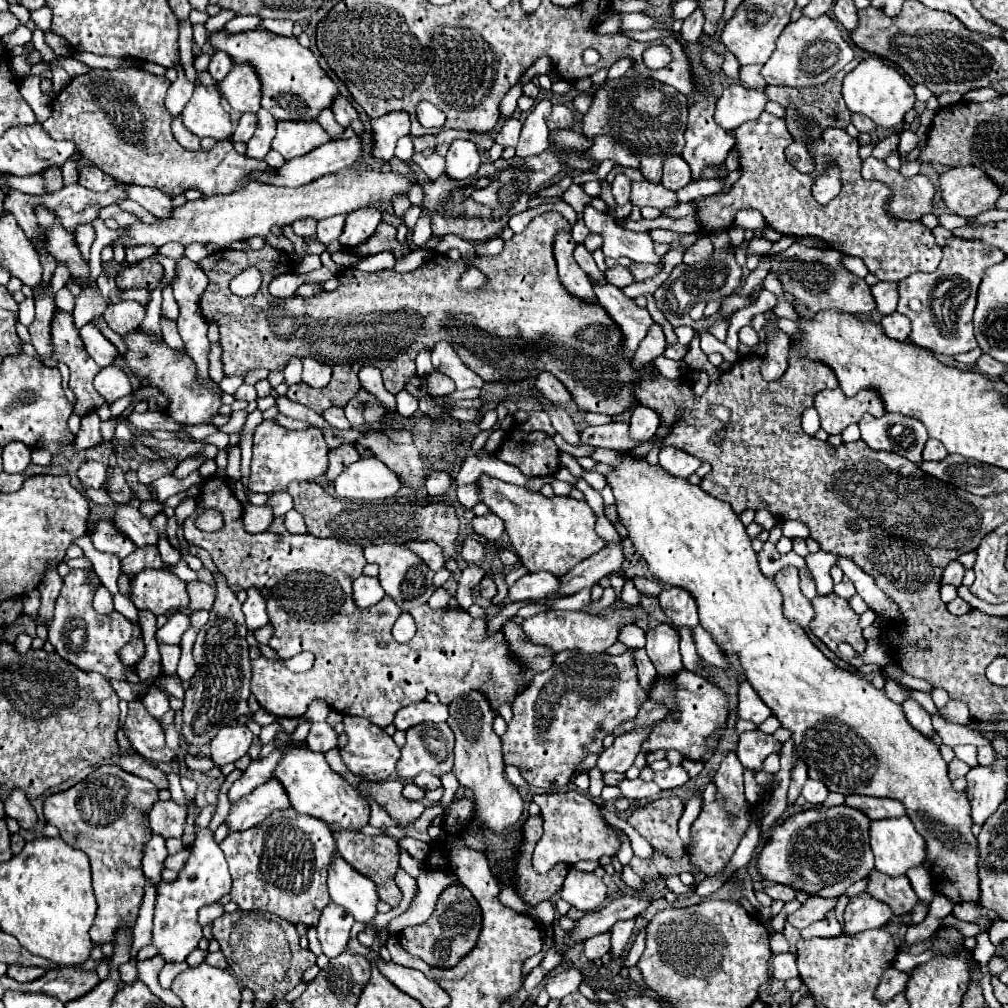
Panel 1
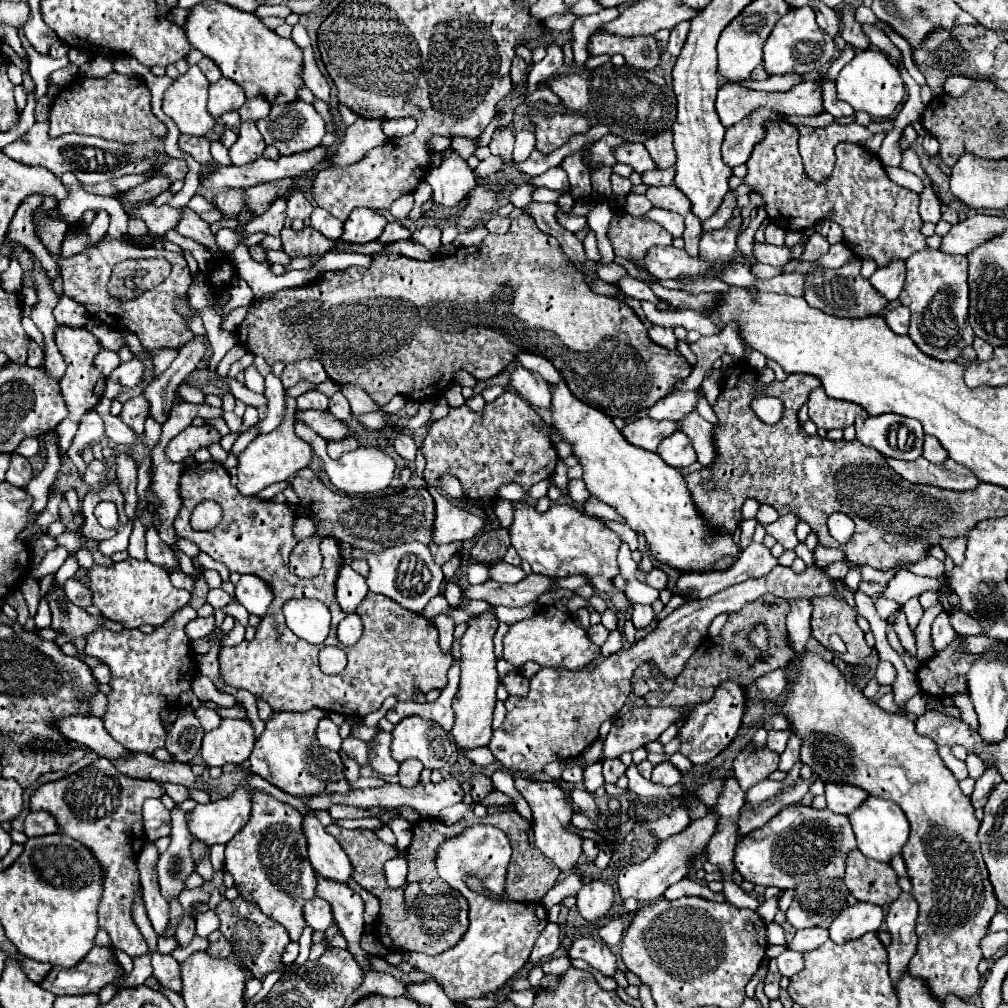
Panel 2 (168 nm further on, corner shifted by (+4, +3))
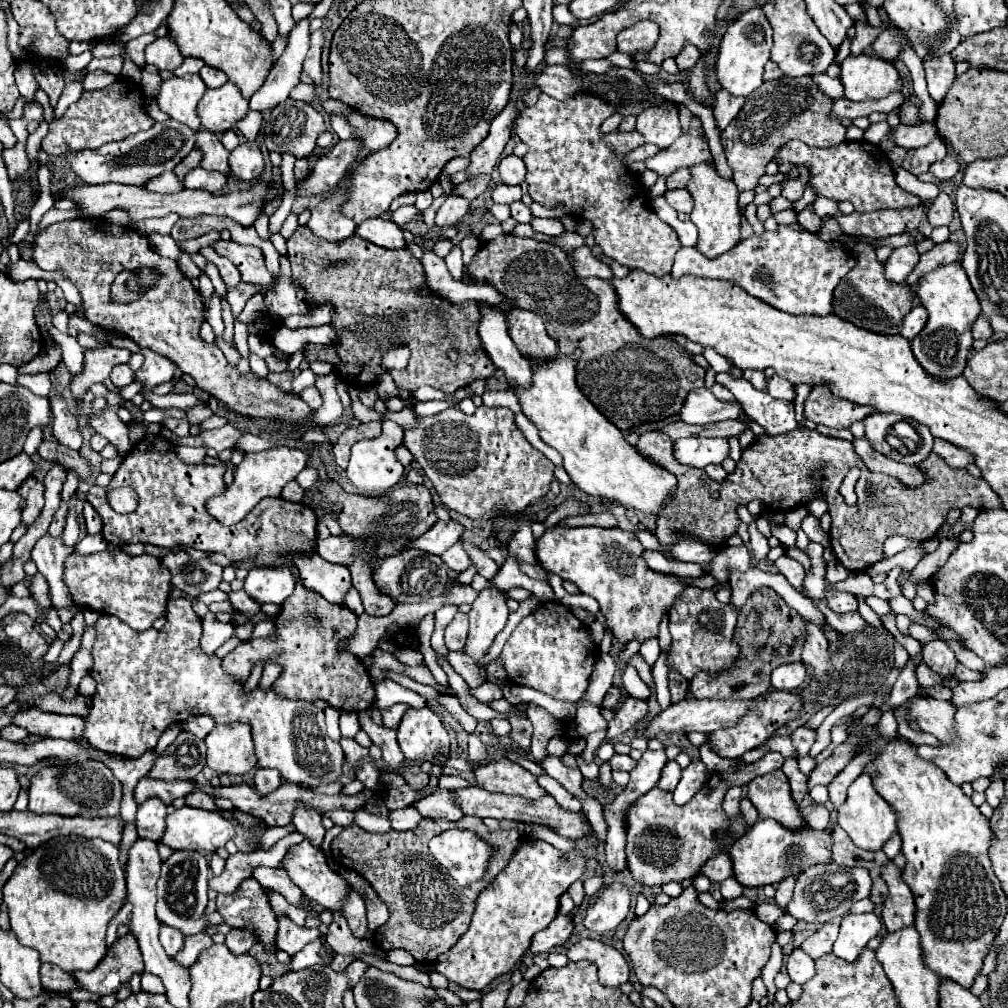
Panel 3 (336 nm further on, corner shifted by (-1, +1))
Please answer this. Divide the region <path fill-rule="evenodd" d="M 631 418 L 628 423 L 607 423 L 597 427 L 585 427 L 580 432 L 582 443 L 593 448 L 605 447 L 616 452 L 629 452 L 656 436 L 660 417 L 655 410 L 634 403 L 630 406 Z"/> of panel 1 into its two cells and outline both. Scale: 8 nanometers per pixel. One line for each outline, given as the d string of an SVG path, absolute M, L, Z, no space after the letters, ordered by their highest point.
M634 403L630 406L631 418L628 422L628 435L632 442L644 443L656 436L660 427L660 417L655 410Z
M607 423L597 427L585 427L580 432L582 443L593 448L605 447L616 452L629 452L631 448L638 447L640 442L632 442L628 435L628 423Z

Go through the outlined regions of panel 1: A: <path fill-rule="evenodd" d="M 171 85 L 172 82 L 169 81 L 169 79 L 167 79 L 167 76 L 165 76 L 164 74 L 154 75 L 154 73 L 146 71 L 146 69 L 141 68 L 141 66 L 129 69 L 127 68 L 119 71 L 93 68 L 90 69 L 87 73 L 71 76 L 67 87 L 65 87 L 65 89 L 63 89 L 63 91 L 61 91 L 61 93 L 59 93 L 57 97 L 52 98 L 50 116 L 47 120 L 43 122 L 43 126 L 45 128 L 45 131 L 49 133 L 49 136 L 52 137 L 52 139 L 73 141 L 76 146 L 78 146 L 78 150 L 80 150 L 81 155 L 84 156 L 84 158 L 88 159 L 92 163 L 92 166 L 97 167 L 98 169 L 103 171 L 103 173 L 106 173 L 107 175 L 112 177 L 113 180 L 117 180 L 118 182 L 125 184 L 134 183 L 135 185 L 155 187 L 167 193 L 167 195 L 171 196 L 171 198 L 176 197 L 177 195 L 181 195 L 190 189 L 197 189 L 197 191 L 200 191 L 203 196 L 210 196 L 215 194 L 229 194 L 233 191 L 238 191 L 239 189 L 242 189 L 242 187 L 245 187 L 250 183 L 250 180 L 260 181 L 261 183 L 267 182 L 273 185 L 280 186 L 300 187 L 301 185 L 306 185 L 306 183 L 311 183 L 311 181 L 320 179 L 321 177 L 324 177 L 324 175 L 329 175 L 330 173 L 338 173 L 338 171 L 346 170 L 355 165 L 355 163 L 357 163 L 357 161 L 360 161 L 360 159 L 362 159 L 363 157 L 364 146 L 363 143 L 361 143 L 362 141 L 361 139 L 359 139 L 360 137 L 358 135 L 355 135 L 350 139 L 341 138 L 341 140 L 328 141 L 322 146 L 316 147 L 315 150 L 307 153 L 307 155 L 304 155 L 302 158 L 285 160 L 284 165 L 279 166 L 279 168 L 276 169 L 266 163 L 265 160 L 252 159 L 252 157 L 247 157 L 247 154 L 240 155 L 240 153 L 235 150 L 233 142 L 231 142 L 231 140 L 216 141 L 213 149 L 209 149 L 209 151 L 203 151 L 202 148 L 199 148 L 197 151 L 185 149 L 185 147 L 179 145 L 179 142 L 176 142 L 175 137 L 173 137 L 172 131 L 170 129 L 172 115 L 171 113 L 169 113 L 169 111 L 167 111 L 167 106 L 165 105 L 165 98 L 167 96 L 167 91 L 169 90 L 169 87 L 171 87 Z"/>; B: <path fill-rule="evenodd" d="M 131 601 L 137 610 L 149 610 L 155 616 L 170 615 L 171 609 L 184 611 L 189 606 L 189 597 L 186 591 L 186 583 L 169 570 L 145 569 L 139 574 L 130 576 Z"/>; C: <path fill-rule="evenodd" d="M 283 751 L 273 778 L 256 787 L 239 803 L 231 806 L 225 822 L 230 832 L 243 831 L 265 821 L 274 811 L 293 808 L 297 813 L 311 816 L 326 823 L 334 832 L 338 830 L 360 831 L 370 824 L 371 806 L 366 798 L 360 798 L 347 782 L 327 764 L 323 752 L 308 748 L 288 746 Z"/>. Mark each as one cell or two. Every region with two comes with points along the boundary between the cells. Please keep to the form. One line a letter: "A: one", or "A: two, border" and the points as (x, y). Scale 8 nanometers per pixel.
A: two, border (275, 169), (274, 172), (269, 173), (254, 172), (249, 177), (250, 179)
B: one
C: two, border (274, 776), (285, 788), (292, 807)

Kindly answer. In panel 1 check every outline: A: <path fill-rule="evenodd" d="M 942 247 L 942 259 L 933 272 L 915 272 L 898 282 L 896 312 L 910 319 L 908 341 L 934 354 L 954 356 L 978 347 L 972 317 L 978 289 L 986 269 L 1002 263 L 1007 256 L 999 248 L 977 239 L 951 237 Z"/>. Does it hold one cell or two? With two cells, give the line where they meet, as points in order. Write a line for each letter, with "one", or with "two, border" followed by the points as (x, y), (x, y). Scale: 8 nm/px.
A: one

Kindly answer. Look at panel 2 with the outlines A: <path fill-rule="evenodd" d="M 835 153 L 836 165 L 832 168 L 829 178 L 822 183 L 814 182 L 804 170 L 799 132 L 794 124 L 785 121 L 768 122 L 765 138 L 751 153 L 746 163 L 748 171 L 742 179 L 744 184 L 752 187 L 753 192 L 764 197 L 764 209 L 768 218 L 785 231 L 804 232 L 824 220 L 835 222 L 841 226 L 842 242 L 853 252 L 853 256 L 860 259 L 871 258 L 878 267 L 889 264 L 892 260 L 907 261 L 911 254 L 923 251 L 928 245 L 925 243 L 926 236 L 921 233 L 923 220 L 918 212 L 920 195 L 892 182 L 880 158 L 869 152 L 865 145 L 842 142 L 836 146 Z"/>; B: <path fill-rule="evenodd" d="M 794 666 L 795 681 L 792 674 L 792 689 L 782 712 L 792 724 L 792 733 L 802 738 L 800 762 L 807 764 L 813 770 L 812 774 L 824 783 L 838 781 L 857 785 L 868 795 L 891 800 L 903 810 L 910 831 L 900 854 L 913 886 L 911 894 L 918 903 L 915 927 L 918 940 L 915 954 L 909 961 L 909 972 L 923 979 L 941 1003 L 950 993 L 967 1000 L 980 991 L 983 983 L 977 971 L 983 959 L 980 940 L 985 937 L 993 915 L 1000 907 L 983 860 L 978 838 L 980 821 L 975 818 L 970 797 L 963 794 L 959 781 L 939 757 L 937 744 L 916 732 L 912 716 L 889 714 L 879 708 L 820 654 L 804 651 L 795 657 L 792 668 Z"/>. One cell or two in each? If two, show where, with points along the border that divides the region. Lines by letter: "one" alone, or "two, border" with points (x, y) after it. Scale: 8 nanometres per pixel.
A: one
B: one

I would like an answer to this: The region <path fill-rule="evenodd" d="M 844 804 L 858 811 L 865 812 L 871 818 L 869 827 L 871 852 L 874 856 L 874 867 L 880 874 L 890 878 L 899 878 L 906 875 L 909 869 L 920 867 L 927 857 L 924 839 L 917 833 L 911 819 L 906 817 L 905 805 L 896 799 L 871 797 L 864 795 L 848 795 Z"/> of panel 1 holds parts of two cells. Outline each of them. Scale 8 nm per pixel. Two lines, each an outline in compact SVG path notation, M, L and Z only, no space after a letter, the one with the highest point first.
M848 795L844 804L858 811L865 812L871 820L896 819L907 815L905 805L896 799L871 797L864 795Z
M903 816L896 819L872 820L869 827L871 852L874 856L874 867L880 874L890 878L906 875L909 869L920 867L927 857L924 839L917 833L911 819Z

